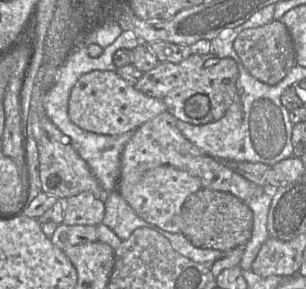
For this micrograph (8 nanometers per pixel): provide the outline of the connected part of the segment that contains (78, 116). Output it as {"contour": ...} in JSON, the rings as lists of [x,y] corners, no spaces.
{"contour":[[[94,70],[83,74],[73,86],[68,103],[70,120],[83,130],[102,135],[135,131],[142,124],[167,111],[164,102],[147,96],[116,72]]]}

